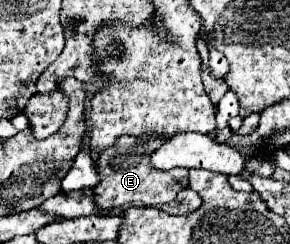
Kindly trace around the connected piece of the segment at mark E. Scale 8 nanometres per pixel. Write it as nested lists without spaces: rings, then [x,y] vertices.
[[[121,137],[115,149],[107,149],[95,161],[99,183],[93,191],[93,205],[97,207],[119,207],[127,204],[133,206],[155,207],[171,203],[175,195],[188,187],[188,169],[171,170],[153,169],[149,165],[149,153],[161,145],[159,137]]]

